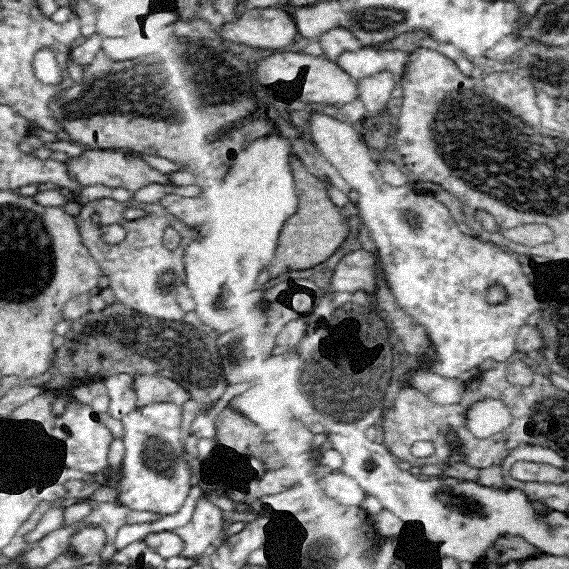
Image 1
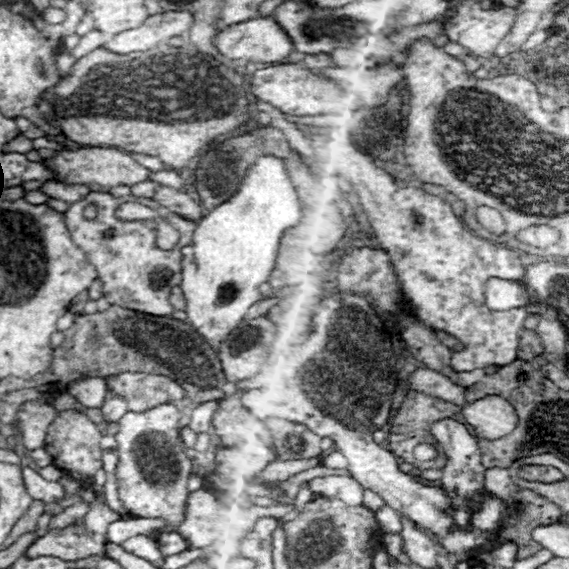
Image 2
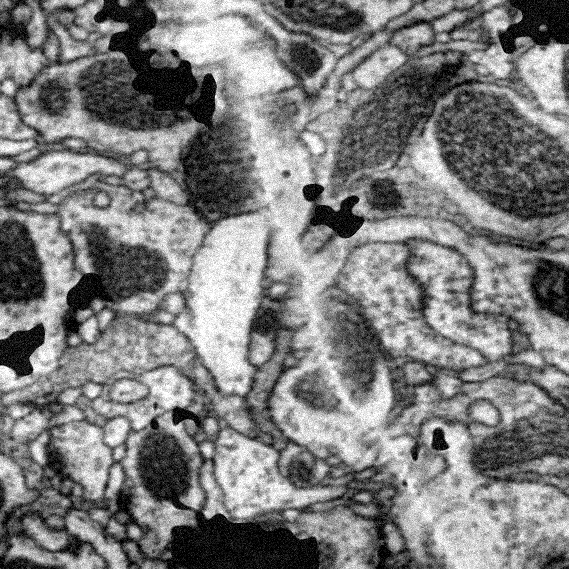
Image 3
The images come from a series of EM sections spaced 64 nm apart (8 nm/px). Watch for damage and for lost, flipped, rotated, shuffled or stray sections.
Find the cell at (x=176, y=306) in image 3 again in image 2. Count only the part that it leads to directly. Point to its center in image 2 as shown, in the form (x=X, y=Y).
(x=177, y=298)

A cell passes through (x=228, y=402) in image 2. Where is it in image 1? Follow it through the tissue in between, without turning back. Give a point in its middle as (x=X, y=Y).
(x=236, y=436)

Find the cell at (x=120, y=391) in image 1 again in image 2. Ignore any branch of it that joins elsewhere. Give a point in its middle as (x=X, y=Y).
(x=115, y=406)

